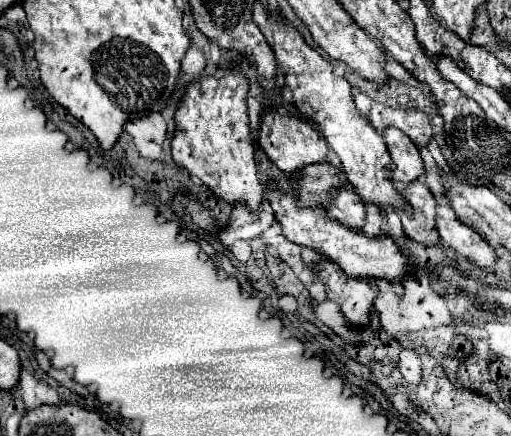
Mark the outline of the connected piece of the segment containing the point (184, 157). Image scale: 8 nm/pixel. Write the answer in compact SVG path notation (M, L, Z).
M225 71L221 79L201 77L187 87L187 93L175 113L175 135L171 141L173 161L199 177L213 195L235 205L243 203L257 211L263 201L263 183L257 177L255 147L251 141L247 117L247 79L237 71Z

